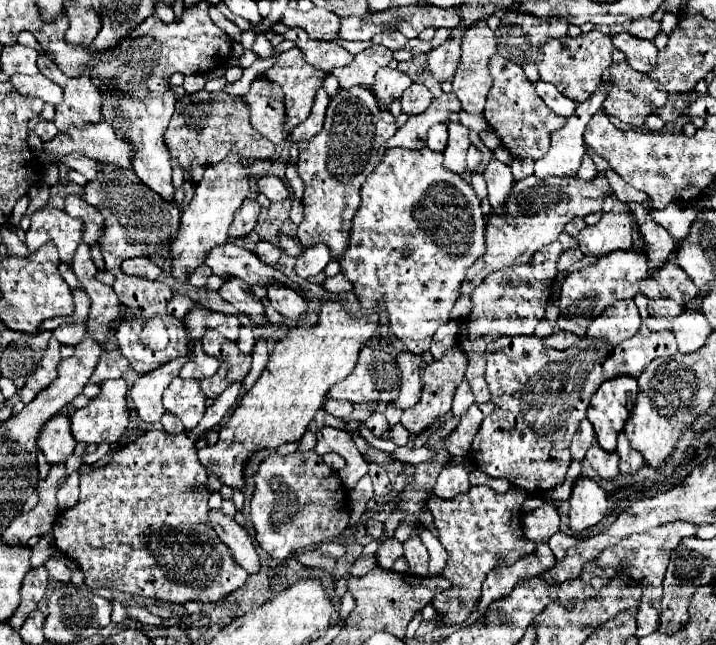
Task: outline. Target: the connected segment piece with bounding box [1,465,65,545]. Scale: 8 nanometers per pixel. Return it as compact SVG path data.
M53 465L49 469L49 475L45 479L37 481L37 493L39 493L39 503L37 507L31 509L29 513L24 513L16 517L9 527L3 531L1 540L10 545L26 545L29 537L35 535L45 535L53 523L53 511L57 509L55 493L57 493L57 483L65 475L65 465Z

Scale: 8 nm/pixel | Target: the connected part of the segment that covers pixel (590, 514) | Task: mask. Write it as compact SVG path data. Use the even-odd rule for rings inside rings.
M579 477L569 499L569 527L583 531L607 515L607 493L591 479Z

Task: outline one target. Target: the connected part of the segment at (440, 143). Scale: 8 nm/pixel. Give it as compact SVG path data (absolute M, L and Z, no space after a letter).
M445 123L433 125L433 127L429 129L427 147L431 147L431 151L437 151L437 153L441 153L441 151L447 147L447 125L445 125Z

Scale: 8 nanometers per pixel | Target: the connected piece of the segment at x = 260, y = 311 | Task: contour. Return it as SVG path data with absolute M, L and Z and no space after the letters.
M225 281L223 287L219 289L219 295L229 301L237 311L245 313L251 317L253 325L267 325L267 321L263 319L265 315L265 307L261 303L259 297L255 297L251 293L251 285L247 285L245 281Z

